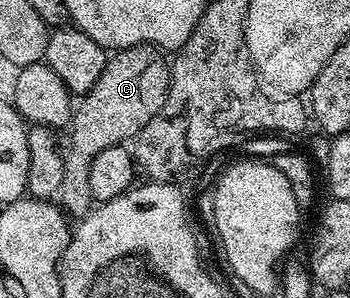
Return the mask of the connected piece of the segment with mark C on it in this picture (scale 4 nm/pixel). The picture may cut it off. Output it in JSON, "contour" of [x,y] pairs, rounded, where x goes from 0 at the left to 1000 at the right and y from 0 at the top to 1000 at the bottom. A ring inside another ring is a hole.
{"contour":[[[437,154],[340,168],[306,198],[297,242],[263,299],[226,332],[194,426],[200,477],[183,523],[180,614],[160,654],[180,715],[203,735],[234,735],[263,698],[269,674],[254,628],[263,537],[300,497],[386,466],[466,359],[486,292],[486,221],[469,195]]]}

